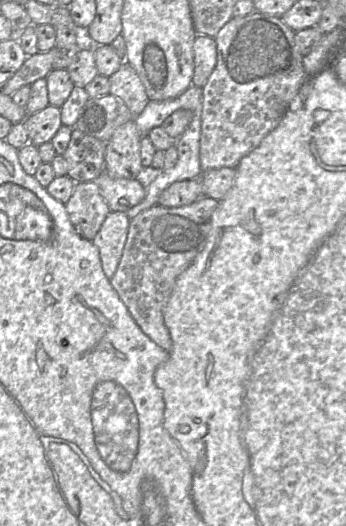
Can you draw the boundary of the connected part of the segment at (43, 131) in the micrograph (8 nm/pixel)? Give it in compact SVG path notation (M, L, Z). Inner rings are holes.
M49 104L41 111L29 114L23 121L29 135L29 142L35 146L50 142L61 122L61 108Z

